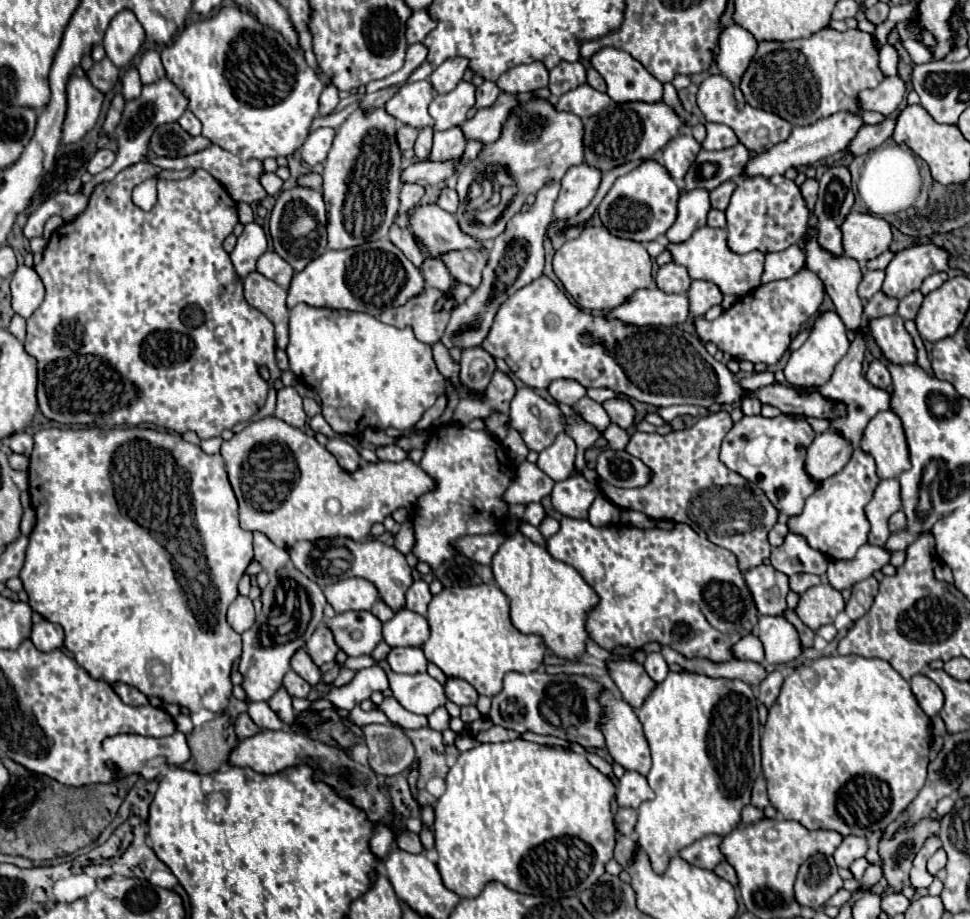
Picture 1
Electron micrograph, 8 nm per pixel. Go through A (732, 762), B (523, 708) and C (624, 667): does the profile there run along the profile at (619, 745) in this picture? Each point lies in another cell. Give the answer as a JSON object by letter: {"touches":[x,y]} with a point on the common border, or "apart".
{"A":{"touches":[646,741]},"B":{"touches":[602,718]},"C":{"touches":[627,702]}}

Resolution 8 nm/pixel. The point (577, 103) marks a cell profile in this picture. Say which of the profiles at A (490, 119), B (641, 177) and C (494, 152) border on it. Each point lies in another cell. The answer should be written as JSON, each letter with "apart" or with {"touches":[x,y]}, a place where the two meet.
{"A":"apart","B":"apart","C":{"touches":[566,111]}}

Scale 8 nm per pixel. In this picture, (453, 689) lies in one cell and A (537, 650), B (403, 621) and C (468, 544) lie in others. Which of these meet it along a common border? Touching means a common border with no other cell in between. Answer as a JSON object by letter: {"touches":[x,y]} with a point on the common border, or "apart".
{"A":{"touches":[466,681]},"B":"apart","C":"apart"}

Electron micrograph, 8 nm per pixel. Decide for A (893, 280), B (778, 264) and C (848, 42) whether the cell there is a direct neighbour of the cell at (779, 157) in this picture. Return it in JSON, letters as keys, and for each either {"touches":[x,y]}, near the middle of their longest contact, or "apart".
{"A":"apart","B":"apart","C":{"touches":[827,117]}}

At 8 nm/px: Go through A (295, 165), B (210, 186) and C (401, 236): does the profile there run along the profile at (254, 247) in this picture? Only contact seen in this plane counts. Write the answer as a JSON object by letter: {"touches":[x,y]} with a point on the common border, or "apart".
{"A":"apart","B":{"touches":[234,267]},"C":"apart"}

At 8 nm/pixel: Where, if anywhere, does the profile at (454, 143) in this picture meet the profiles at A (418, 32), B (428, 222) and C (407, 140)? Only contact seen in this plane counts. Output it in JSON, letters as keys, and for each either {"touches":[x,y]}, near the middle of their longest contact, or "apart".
{"A":"apart","B":"apart","C":"apart"}

